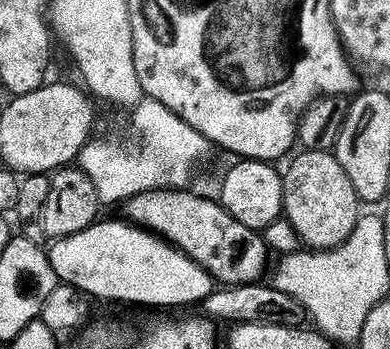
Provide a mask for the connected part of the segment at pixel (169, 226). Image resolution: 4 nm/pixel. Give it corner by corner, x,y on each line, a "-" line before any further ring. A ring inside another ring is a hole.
170,188
139,192
125,199
124,217
133,225
152,231
175,249
181,250
195,264
205,269
214,283
222,287
242,286
258,281
264,270
266,273
271,258
264,237
258,231
247,228
247,224
239,224
231,212
221,207
220,201
200,198
191,191
189,188

